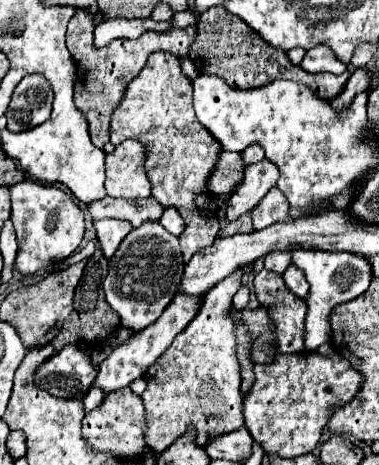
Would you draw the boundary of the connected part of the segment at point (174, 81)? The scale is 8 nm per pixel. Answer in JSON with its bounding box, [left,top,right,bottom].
[111,51,221,263]

